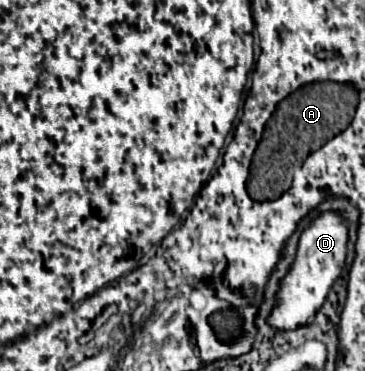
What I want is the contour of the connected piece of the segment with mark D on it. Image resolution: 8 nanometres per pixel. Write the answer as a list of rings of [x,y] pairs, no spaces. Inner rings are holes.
[[[326,211],[312,219],[312,223],[300,233],[298,249],[294,263],[286,277],[278,283],[280,289],[276,291],[276,305],[268,315],[268,325],[276,331],[294,331],[308,323],[310,317],[326,301],[326,295],[334,281],[341,276],[346,259],[346,243],[348,243],[348,225],[340,211]]]

